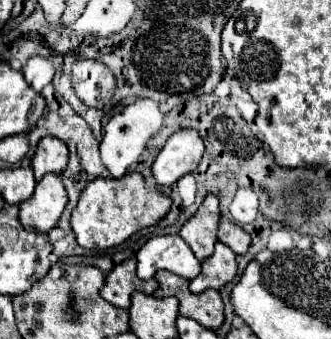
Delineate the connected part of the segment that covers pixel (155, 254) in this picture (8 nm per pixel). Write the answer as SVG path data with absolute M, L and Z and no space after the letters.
M158 235L148 239L136 257L140 279L152 279L160 269L172 271L186 279L194 279L200 273L200 261L180 235Z

